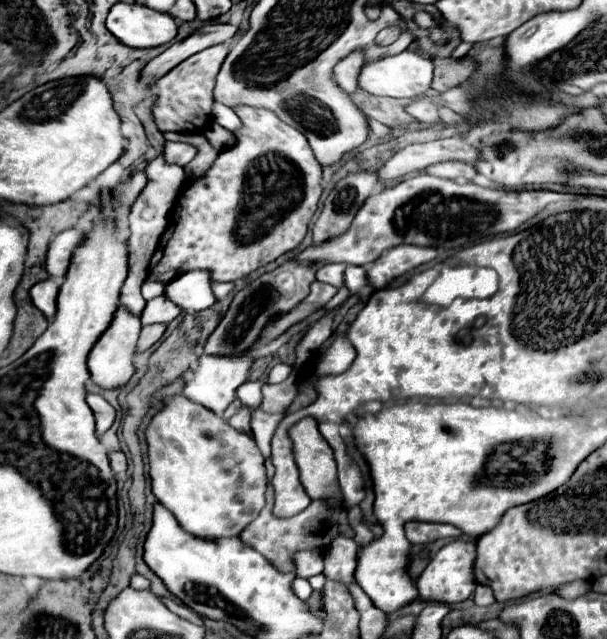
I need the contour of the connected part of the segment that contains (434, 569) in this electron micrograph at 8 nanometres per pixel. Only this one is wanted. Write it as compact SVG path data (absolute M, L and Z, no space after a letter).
M461 540L449 542L431 558L429 566L417 580L419 596L425 602L443 602L443 604L461 602L465 598L469 598L477 586L475 578L473 578L473 562L475 562L475 544L473 542L461 542Z

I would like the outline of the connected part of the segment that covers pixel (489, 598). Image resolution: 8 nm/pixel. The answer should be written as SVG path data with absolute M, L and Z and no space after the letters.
M481 584L477 586L477 590L475 590L473 598L475 598L475 604L477 604L477 606L491 606L491 604L495 602L493 590L491 590L491 588L487 588L487 586L481 586Z

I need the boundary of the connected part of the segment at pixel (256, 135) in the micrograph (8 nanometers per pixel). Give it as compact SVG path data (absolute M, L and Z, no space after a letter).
M239 106L233 108L243 118L243 130L235 130L237 144L223 150L205 176L185 186L171 222L163 232L157 252L151 258L149 276L171 282L187 270L209 270L215 282L235 282L251 272L275 262L281 254L295 250L307 234L307 226L321 198L321 166L309 150L307 138L279 120L271 110Z

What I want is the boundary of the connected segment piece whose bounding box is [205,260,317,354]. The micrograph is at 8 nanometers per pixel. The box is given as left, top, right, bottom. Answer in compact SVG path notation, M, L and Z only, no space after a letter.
M289 260L279 268L275 268L273 272L267 272L257 280L253 280L247 288L239 290L227 314L207 340L205 354L237 354L239 350L247 350L247 346L251 346L251 342L259 338L261 328L267 322L271 322L271 318L277 318L281 312L291 310L291 306L297 306L309 294L309 284L315 280L315 270L317 268L313 264L301 264Z

